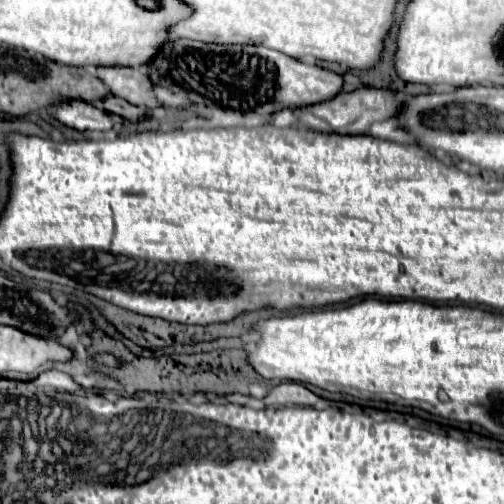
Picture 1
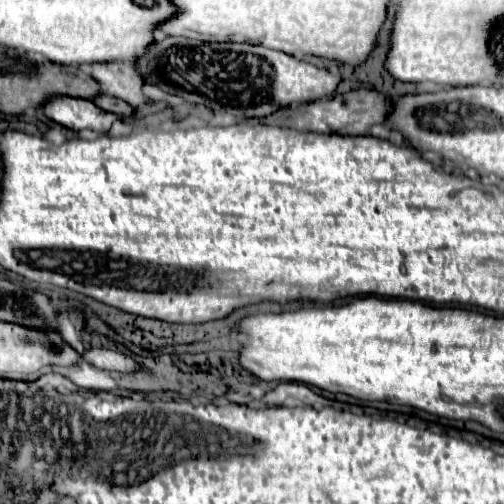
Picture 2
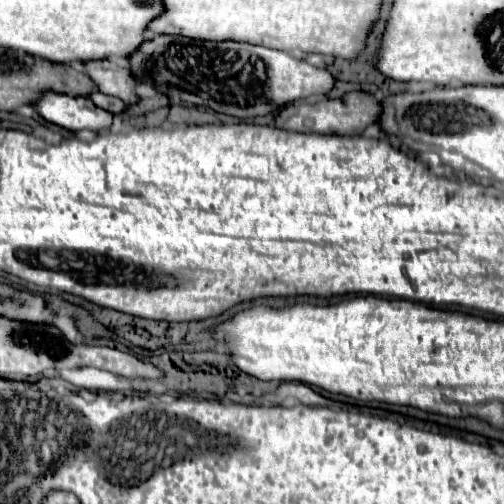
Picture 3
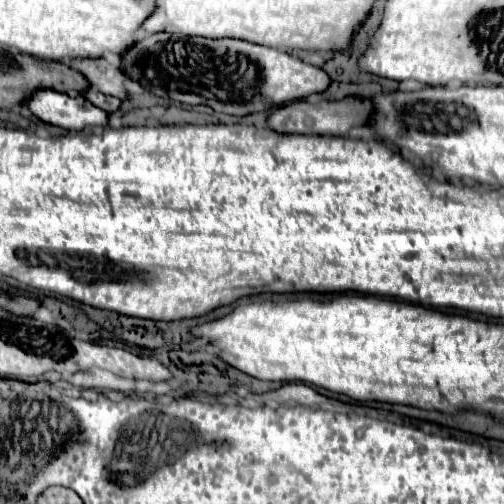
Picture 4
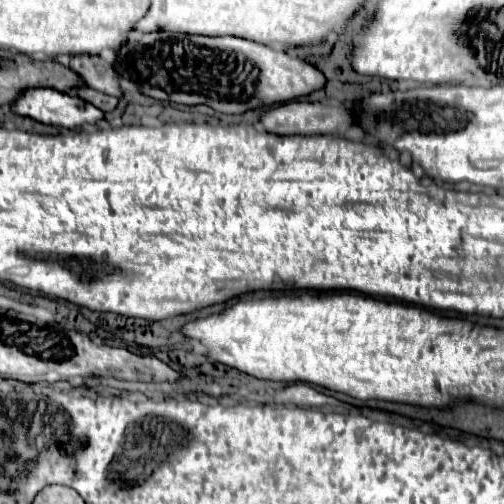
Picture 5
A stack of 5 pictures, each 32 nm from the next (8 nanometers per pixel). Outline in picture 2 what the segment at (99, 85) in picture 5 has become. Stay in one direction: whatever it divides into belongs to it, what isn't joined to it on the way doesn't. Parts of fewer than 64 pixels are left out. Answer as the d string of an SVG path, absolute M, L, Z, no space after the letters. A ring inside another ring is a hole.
M110 62L110 64L92 64L92 76L102 84L104 94L112 94L116 98L126 100L132 106L148 104L150 100L144 96L142 86L144 78L136 68L128 62Z

